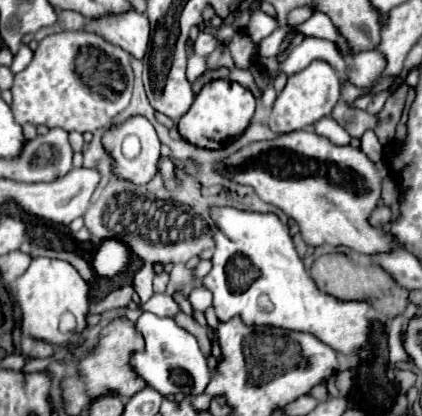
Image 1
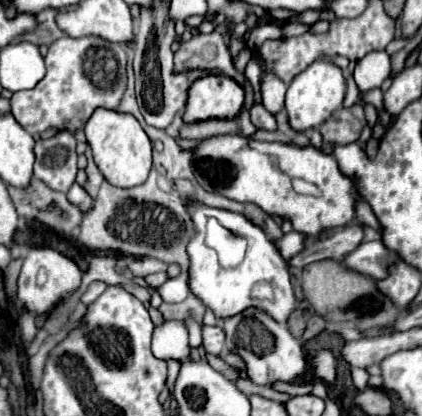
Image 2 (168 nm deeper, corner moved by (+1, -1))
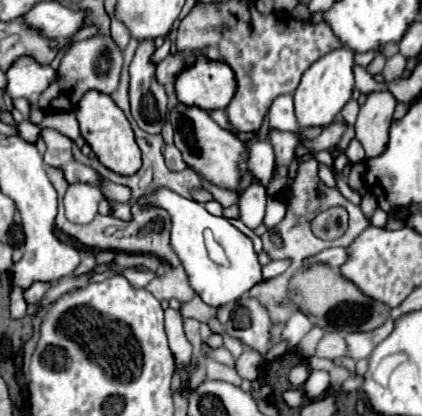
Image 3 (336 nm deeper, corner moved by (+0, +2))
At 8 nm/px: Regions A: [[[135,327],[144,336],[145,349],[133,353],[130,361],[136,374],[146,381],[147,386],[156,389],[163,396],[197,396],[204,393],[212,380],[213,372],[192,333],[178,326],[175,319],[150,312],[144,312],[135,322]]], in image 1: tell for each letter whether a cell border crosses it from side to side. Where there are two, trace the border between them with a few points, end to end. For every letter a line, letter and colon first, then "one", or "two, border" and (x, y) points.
A: one

